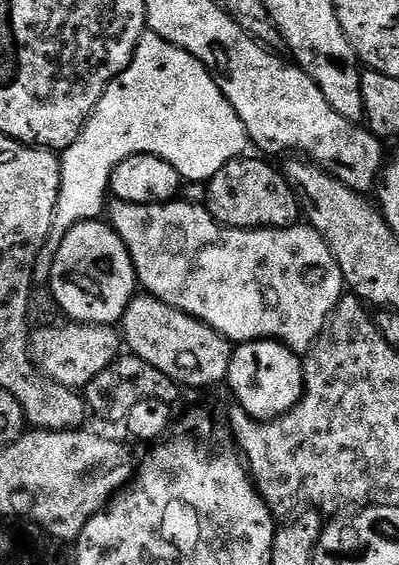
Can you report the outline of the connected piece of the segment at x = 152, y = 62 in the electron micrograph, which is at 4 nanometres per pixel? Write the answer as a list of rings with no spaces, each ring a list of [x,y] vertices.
[[[149,31],[142,34],[134,52],[132,63],[104,91],[100,103],[92,111],[86,125],[78,133],[76,143],[61,150],[62,170],[60,171],[60,199],[56,199],[56,215],[52,219],[52,231],[48,233],[44,247],[36,255],[33,264],[31,284],[35,288],[47,288],[50,284],[52,267],[55,266],[56,255],[60,251],[63,239],[68,231],[76,227],[80,221],[92,221],[99,216],[102,209],[102,192],[110,187],[112,171],[124,159],[141,153],[151,153],[176,167],[176,171],[186,184],[181,190],[181,198],[190,204],[205,204],[206,183],[228,163],[247,152],[250,137],[246,134],[240,115],[228,103],[228,99],[220,91],[218,82],[200,62],[188,51],[165,41],[160,35]]]

